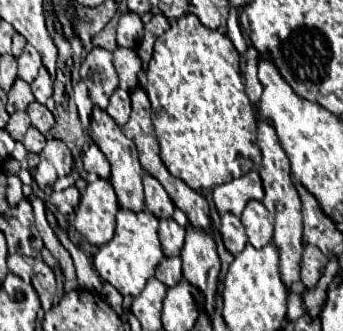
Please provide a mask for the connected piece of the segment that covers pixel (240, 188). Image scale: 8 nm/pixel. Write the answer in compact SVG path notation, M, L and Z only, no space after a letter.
M256 169L244 173L238 179L232 179L224 185L216 185L214 191L214 203L216 209L220 213L234 213L234 215L242 215L242 209L246 207L246 203L250 199L262 199L264 197L264 189L262 189L262 181Z

